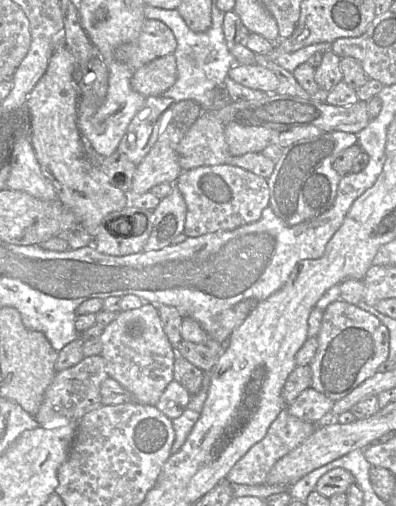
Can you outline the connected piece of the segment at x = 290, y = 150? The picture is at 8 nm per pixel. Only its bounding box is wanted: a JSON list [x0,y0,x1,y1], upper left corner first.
[267,131,357,226]

